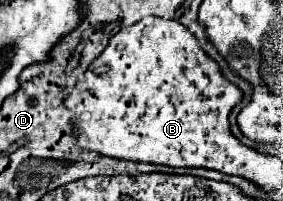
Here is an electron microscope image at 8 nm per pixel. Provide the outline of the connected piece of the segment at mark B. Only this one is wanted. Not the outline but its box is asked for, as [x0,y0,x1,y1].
[65,17,261,183]

